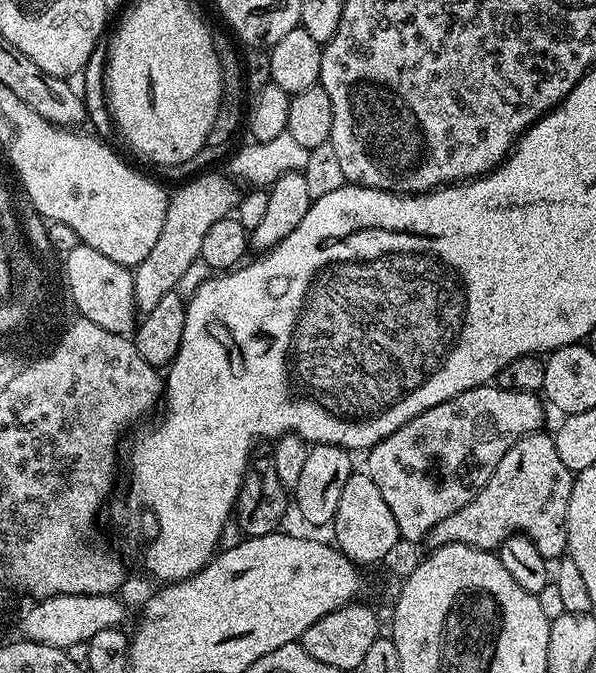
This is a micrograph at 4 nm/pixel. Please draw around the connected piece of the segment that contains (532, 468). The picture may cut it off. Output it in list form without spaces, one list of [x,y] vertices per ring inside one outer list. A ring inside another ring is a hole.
[[[541,430],[531,432],[529,436],[522,437],[518,442],[514,442],[514,446],[506,454],[506,458],[502,458],[502,462],[498,462],[498,466],[494,470],[494,474],[490,478],[490,482],[482,489],[476,497],[466,506],[462,506],[462,510],[458,510],[454,514],[450,514],[450,518],[442,518],[442,522],[432,525],[428,532],[426,540],[432,548],[441,548],[443,544],[468,544],[472,548],[482,548],[485,550],[496,550],[503,540],[510,538],[514,534],[528,536],[530,542],[534,542],[534,546],[538,546],[538,554],[545,556],[550,562],[556,562],[561,559],[568,551],[568,511],[570,510],[570,494],[572,493],[572,481],[574,479],[573,472],[566,466],[562,466],[562,458],[558,458],[558,450],[556,449],[556,441],[551,435],[547,436],[547,431]]]

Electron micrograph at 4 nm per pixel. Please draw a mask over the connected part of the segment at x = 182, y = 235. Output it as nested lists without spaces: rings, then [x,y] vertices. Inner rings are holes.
[[[201,174],[181,183],[177,187],[180,189],[169,195],[166,219],[162,222],[158,242],[154,242],[150,254],[146,254],[146,258],[142,258],[142,262],[135,265],[132,274],[134,298],[141,313],[154,310],[154,305],[161,298],[166,298],[166,294],[179,289],[182,274],[186,274],[190,262],[200,259],[202,237],[210,230],[210,226],[214,226],[214,222],[218,222],[223,216],[233,215],[240,203],[241,189],[236,189],[236,184],[227,175],[208,175],[212,174]]]

